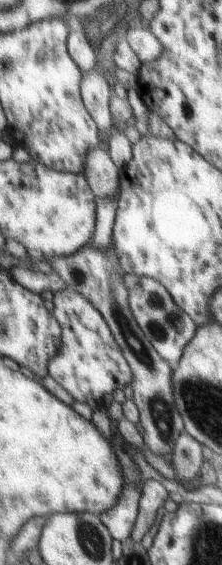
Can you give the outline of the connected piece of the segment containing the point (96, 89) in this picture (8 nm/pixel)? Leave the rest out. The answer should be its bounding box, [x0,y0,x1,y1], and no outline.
[81,70,116,133]

